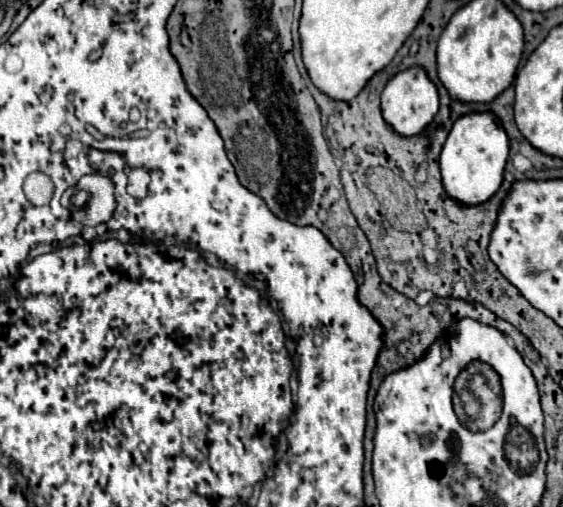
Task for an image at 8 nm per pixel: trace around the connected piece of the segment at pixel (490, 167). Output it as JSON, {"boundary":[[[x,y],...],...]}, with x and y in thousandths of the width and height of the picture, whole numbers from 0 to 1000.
{"boundary":[[[860,219],[860,223],[831,223],[813,231],[803,247],[803,258],[782,306],[782,337],[792,381],[803,393],[831,404],[860,400],[870,385],[885,377],[892,361],[902,298],[906,298],[902,266],[874,223]]]}

